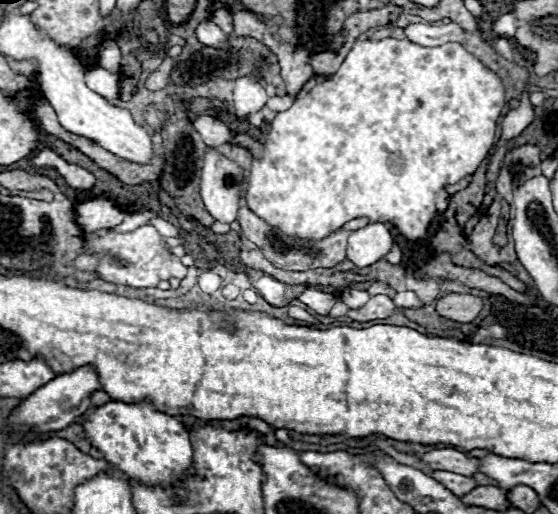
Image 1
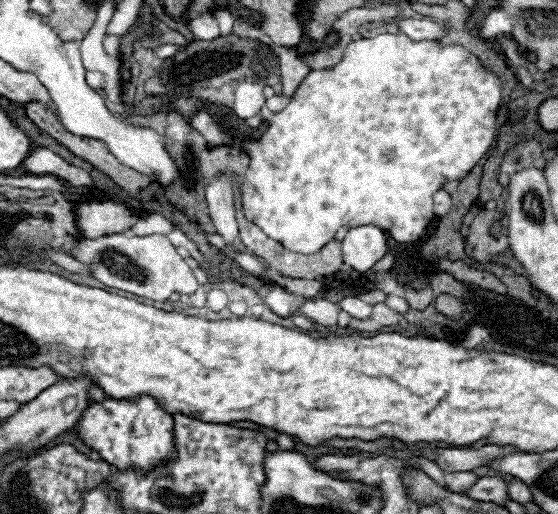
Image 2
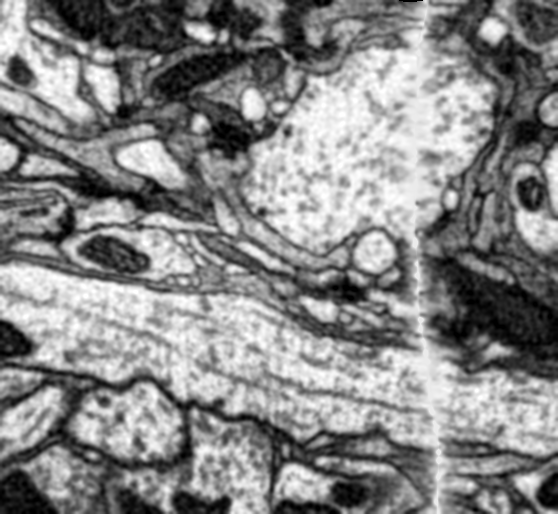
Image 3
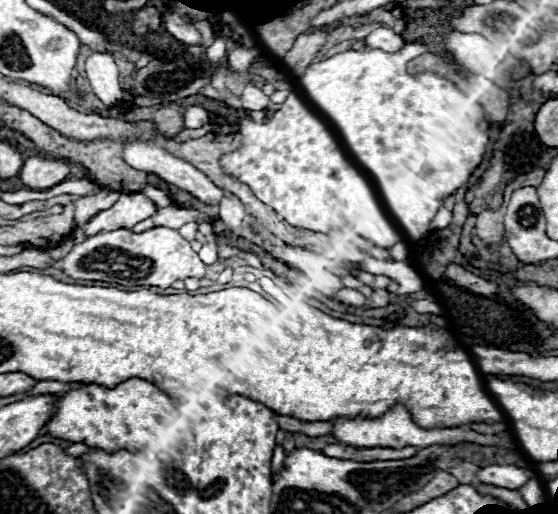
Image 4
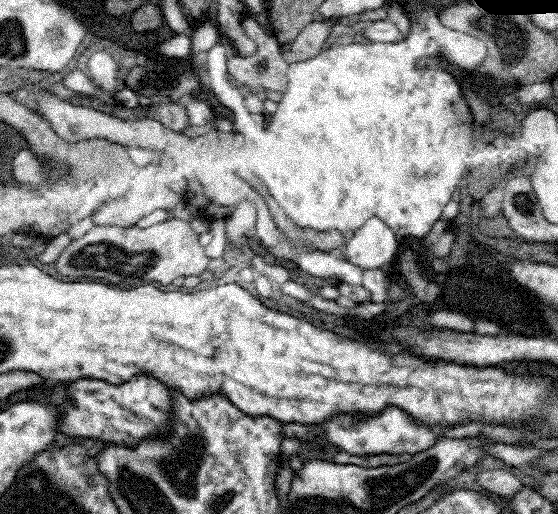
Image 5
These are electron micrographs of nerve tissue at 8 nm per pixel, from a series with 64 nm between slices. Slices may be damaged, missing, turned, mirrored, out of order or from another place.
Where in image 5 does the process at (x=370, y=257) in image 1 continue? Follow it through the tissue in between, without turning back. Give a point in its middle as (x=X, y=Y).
(x=375, y=245)

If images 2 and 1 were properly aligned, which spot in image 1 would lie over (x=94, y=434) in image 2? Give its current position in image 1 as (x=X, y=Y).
(x=93, y=433)

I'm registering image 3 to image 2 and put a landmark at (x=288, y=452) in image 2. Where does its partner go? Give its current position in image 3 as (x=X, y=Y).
(x=286, y=452)

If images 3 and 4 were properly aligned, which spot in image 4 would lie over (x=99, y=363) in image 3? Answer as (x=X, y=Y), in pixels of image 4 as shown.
(x=95, y=370)

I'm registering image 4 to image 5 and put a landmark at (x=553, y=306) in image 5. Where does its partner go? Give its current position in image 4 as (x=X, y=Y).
(x=532, y=319)

